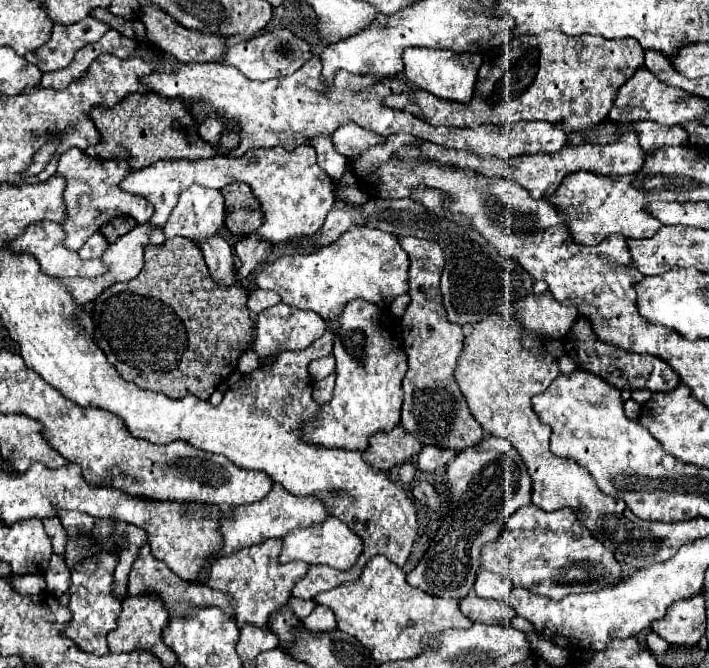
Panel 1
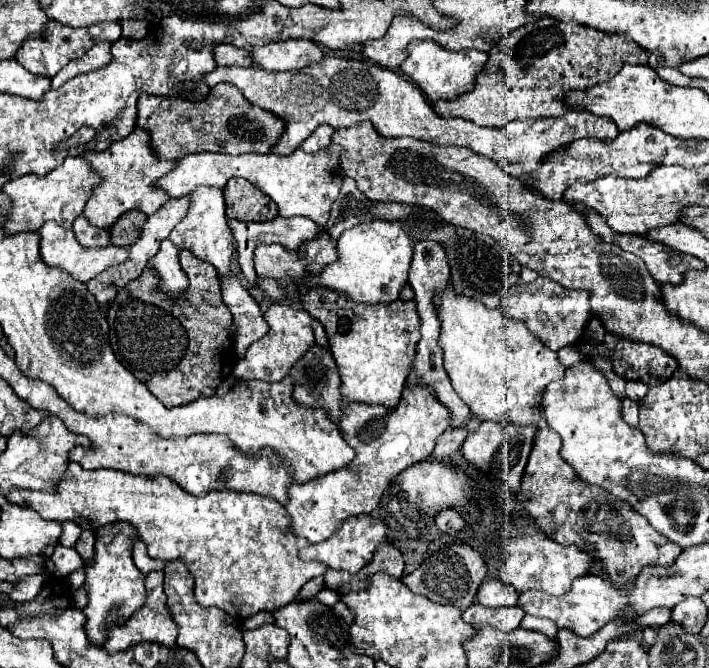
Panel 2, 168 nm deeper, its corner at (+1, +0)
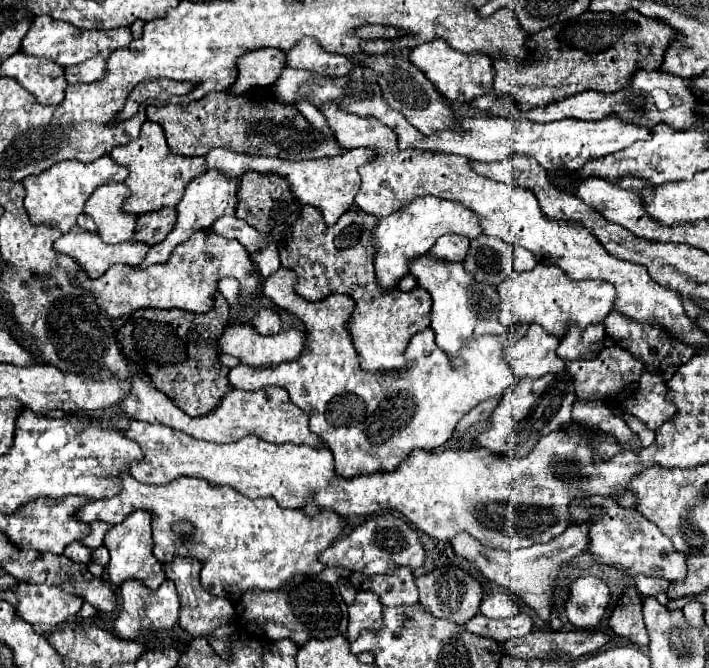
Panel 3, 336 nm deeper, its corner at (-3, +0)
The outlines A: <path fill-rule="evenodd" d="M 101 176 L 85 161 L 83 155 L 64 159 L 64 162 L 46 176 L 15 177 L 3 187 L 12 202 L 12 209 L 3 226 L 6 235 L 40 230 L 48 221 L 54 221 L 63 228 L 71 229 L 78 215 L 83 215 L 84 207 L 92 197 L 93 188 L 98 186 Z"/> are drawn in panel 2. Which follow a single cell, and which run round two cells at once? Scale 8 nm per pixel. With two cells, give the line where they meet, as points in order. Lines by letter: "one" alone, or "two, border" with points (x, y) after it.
A: one

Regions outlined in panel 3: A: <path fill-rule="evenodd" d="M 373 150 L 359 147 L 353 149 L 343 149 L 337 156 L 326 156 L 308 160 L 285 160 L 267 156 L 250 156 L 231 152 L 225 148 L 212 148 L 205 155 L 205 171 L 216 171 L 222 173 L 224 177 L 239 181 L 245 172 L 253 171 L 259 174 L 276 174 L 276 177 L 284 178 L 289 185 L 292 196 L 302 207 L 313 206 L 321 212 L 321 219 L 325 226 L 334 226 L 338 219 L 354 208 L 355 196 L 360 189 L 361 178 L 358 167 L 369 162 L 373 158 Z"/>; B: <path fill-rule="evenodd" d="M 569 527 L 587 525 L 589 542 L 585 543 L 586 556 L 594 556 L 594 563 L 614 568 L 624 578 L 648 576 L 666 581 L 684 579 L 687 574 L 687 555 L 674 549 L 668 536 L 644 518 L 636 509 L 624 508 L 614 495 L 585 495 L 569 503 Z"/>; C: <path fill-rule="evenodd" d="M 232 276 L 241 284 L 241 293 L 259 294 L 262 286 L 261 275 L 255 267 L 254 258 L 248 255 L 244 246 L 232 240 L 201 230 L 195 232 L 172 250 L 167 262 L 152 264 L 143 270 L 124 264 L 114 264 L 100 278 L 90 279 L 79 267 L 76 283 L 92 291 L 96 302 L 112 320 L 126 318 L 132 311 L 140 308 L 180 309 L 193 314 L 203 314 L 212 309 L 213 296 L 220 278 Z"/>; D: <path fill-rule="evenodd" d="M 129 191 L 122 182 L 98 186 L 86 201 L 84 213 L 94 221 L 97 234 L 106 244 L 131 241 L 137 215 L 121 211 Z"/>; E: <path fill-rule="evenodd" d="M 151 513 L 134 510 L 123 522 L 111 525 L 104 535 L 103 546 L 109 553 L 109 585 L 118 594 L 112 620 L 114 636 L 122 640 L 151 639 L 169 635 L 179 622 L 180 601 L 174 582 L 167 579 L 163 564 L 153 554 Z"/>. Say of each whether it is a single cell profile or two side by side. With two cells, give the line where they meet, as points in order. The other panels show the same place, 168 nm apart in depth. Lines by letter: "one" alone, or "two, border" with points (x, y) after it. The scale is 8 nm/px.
A: one
B: one
C: one
D: one
E: two, border (167, 579), (154, 590), (137, 580), (127, 580), (116, 590)

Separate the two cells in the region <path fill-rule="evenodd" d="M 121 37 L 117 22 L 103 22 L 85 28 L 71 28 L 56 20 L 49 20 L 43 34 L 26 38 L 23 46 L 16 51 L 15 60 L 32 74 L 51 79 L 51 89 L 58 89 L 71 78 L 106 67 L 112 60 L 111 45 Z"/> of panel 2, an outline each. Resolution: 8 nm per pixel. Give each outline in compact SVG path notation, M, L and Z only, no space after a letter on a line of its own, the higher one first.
M49 20L49 24L43 30L43 34L33 34L26 38L23 46L16 51L15 60L24 66L32 74L53 78L58 71L64 68L64 65L72 60L81 58L84 53L92 46L100 42L108 42L111 45L121 37L121 27L117 22L103 22L93 24L85 28L71 28L56 20Z
M100 42L89 48L81 58L72 60L64 65L64 68L51 78L51 89L60 88L71 78L75 78L80 74L86 74L87 72L93 72L106 67L107 64L110 64L111 60L111 44Z

